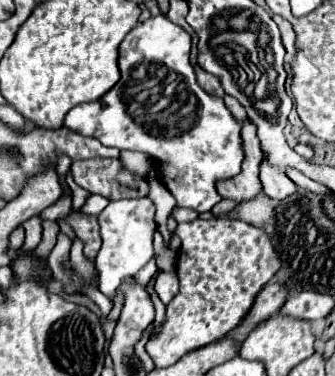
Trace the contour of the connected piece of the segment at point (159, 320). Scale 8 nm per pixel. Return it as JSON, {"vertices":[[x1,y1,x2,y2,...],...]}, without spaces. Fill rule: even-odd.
{"vertices":[[150,280,146,285,146,290,149,293,151,300,153,302,154,308,155,308,155,318,154,318,154,327,149,336,149,340,154,338,154,336,157,334,160,327,165,321,165,305,158,298,152,286,153,286,153,282,152,280]]}

